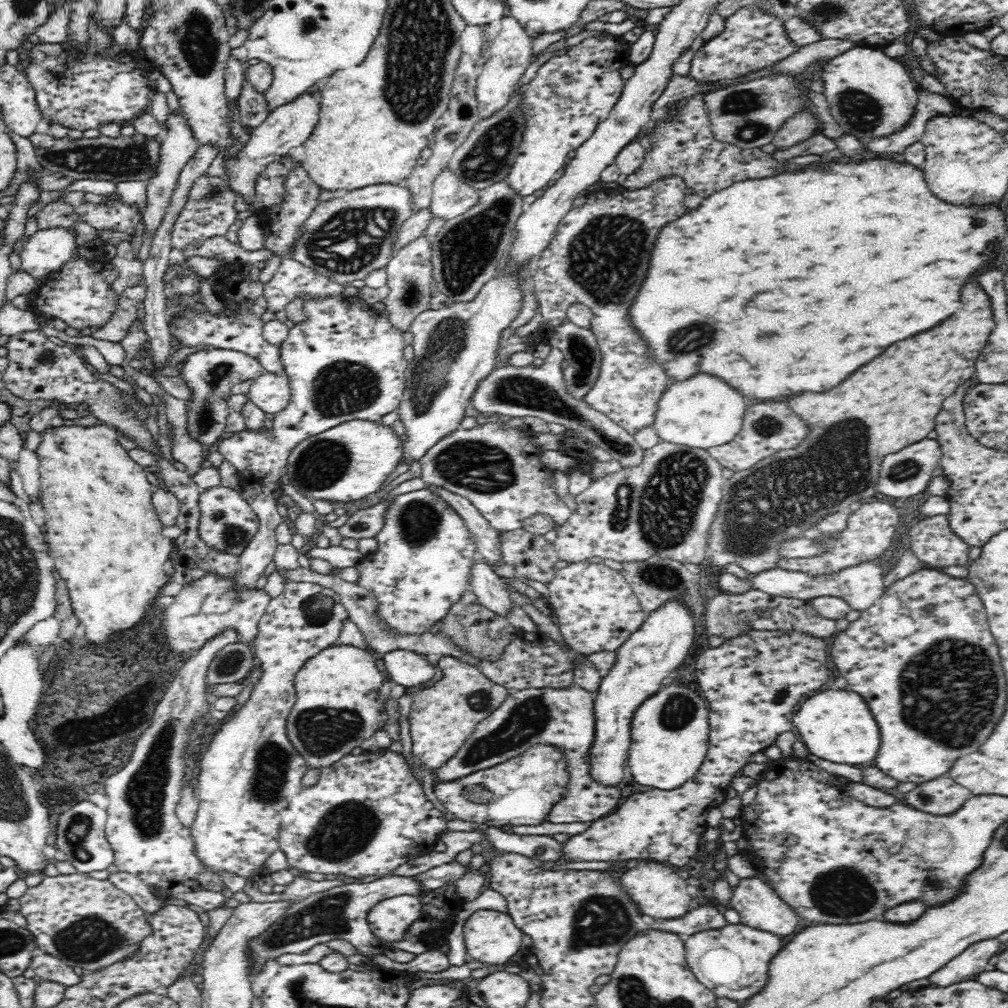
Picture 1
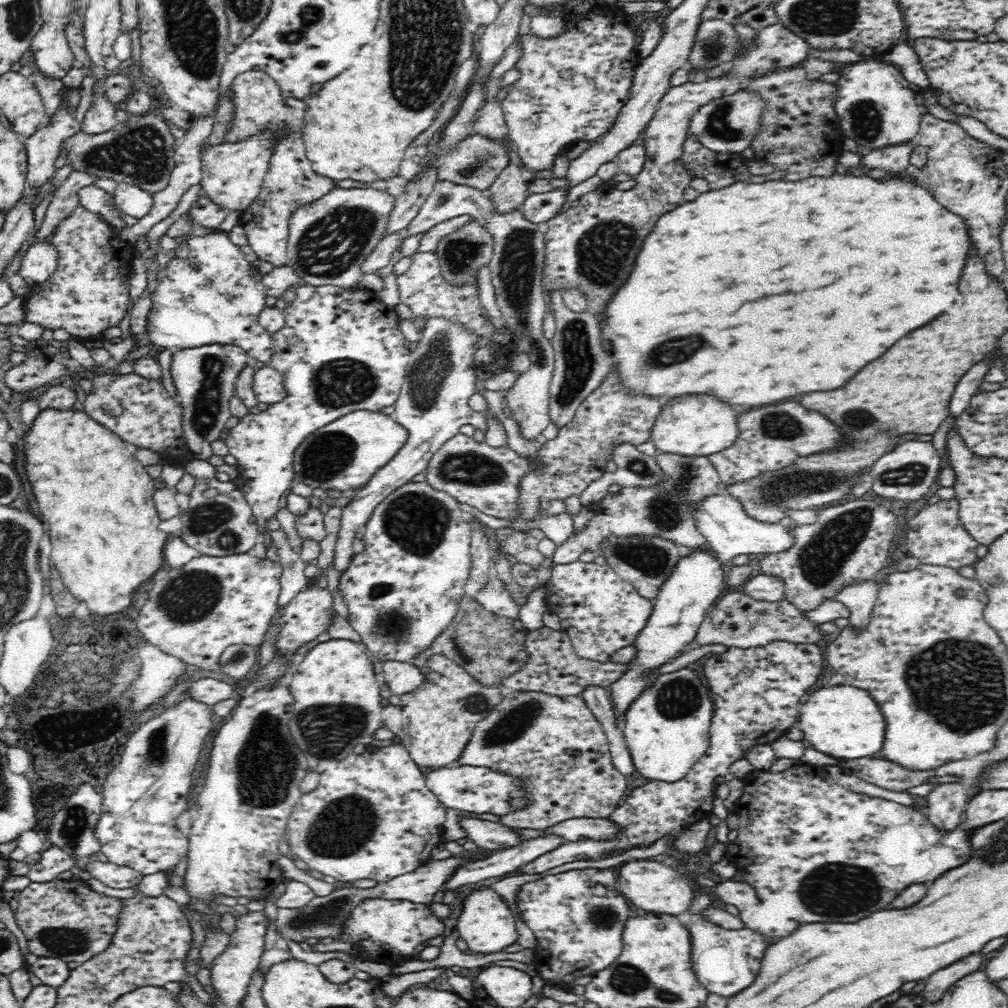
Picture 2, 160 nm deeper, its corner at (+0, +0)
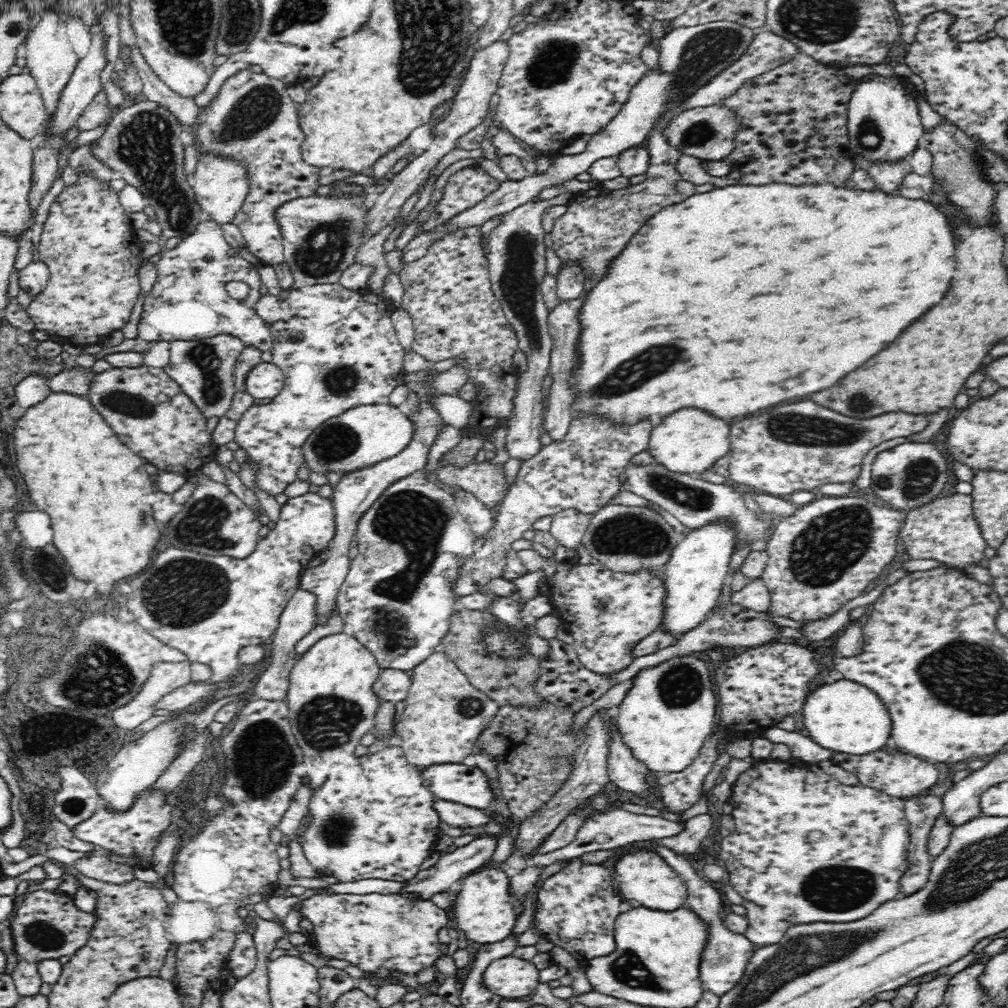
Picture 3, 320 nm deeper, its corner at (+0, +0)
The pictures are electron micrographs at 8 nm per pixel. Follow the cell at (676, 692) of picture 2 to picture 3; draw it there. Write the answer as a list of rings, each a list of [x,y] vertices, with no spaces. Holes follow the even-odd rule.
[[[683,655],[672,658],[666,663],[656,664],[640,670],[634,679],[632,687],[618,705],[616,727],[622,737],[622,742],[632,752],[638,761],[642,761],[648,769],[654,772],[680,772],[686,766],[695,762],[705,741],[714,732],[716,726],[716,696],[710,670],[706,662],[696,656]]]

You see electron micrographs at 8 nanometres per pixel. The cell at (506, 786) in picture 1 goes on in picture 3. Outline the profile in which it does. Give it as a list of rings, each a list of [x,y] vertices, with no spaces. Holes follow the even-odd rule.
[[[437,763],[422,768],[421,775],[424,786],[442,800],[483,811],[494,803],[490,784],[479,768],[468,768],[462,763]]]

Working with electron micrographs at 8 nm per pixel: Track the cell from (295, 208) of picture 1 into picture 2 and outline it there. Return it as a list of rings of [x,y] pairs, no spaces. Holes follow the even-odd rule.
[[[247,70],[233,79],[229,88],[232,91],[234,116],[226,130],[223,144],[236,144],[242,139],[258,134],[273,136],[272,157],[269,158],[263,186],[256,201],[249,208],[239,212],[238,224],[246,231],[248,248],[252,248],[258,258],[280,268],[288,262],[288,220],[303,205],[318,201],[335,188],[336,182],[317,174],[305,154],[302,126],[304,123],[294,115],[294,109],[286,104],[286,98],[278,83],[266,72]]]

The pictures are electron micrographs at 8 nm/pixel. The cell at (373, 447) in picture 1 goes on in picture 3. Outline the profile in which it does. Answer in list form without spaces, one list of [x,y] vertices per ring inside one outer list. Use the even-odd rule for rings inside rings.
[[[376,402],[356,406],[326,420],[306,439],[302,450],[310,471],[326,474],[337,470],[344,474],[396,456],[410,444],[414,433],[415,426],[410,416],[402,413],[398,406]]]

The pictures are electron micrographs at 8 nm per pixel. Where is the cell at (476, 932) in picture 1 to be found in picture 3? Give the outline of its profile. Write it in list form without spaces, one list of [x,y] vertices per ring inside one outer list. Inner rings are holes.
[[[484,866],[480,870],[464,877],[462,890],[456,892],[453,905],[456,924],[460,933],[465,932],[466,940],[471,944],[488,945],[506,938],[516,921],[511,904],[510,881],[502,866]]]

